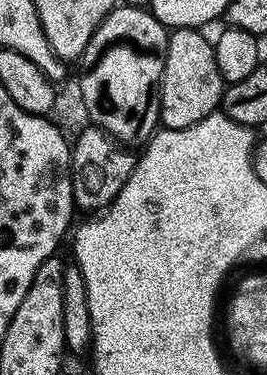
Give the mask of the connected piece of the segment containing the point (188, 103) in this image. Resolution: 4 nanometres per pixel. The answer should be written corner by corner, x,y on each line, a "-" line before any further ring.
176,27
167,36
163,77
159,81
159,121
166,129
185,129
216,114
223,102
225,84
217,69
215,44
193,27

